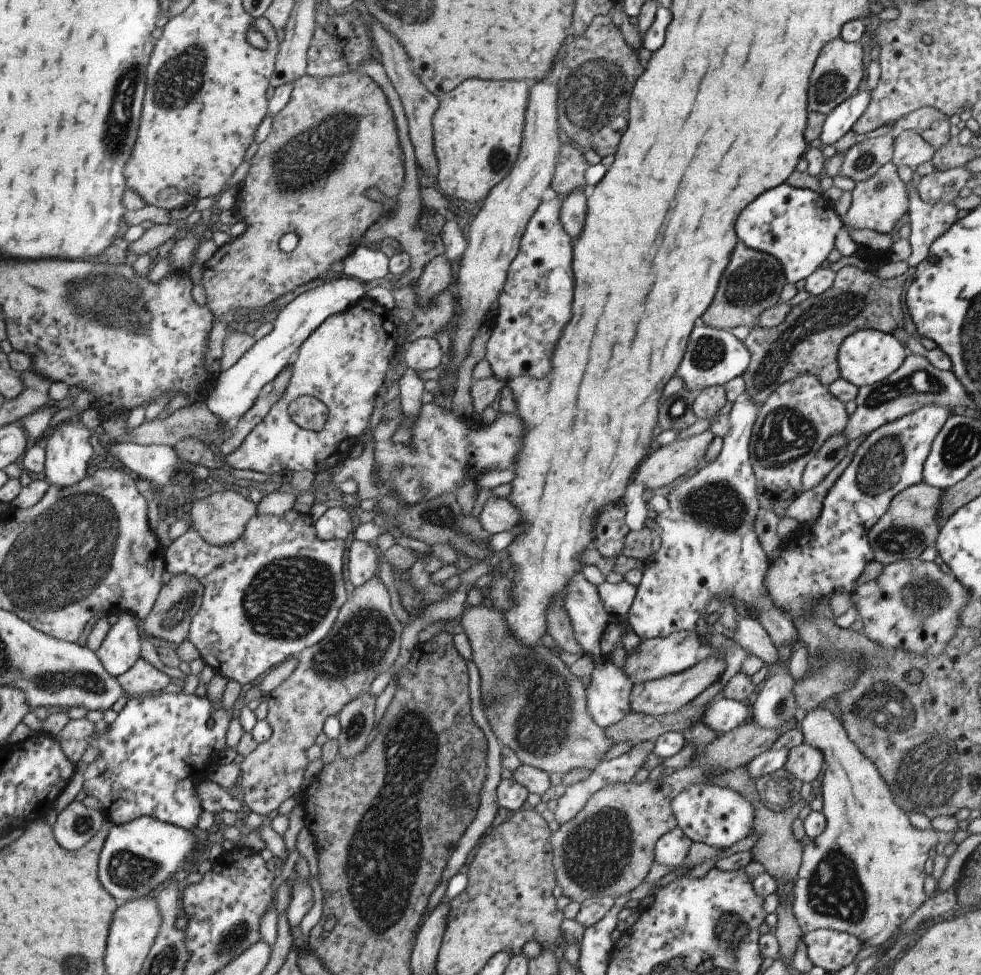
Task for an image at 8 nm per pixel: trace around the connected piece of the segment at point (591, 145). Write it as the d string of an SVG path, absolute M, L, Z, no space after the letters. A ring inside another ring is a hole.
M608 14L595 15L573 42L573 49L561 57L561 70L557 74L558 125L573 144L583 150L593 150L603 158L615 152L625 130L627 102L643 67L637 61L636 51L625 43Z

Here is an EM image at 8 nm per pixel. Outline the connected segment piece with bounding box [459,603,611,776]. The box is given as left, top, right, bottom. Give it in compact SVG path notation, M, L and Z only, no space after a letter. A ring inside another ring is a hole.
M465 603L459 625L471 645L471 660L479 670L481 700L493 702L491 706L483 704L483 710L485 710L487 724L491 727L497 742L510 748L516 754L520 764L541 768L546 773L558 772L563 776L578 766L593 770L611 744L605 736L605 730L597 726L585 710L583 685L569 672L563 661L559 659L559 655L553 654L543 644L521 646L507 632L501 614L497 610L489 610L481 606L477 608Z

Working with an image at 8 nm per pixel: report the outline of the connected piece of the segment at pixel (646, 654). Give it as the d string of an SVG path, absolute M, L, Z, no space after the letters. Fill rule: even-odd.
M695 632L671 634L656 639L641 639L641 642L633 648L633 652L626 654L623 666L619 670L627 678L631 678L633 684L641 683L687 670L695 666L699 660L707 658L709 654L711 654L711 647L699 644L698 634Z

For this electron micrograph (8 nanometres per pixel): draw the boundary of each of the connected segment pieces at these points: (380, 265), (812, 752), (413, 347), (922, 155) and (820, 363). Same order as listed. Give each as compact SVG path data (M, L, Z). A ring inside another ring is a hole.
M360 244L353 252L343 258L344 268L341 271L347 277L361 282L371 282L375 278L386 276L385 264L388 256L380 250L372 250Z
M801 743L790 748L782 768L787 770L799 782L813 782L823 766L822 754L811 745Z
M421 337L404 346L404 349L403 364L411 370L431 370L443 362L443 355L434 338Z
M902 130L893 135L892 160L895 166L917 168L920 164L931 160L934 148L912 130Z
M843 265L834 273L833 282L821 294L809 295L792 307L777 326L751 327L742 340L750 354L749 365L741 374L744 393L758 408L779 384L797 374L809 372L825 386L837 380L840 377L836 363L839 345L855 331L873 329L891 333L895 326L902 326L899 292L905 282L903 276L883 280L849 265Z

